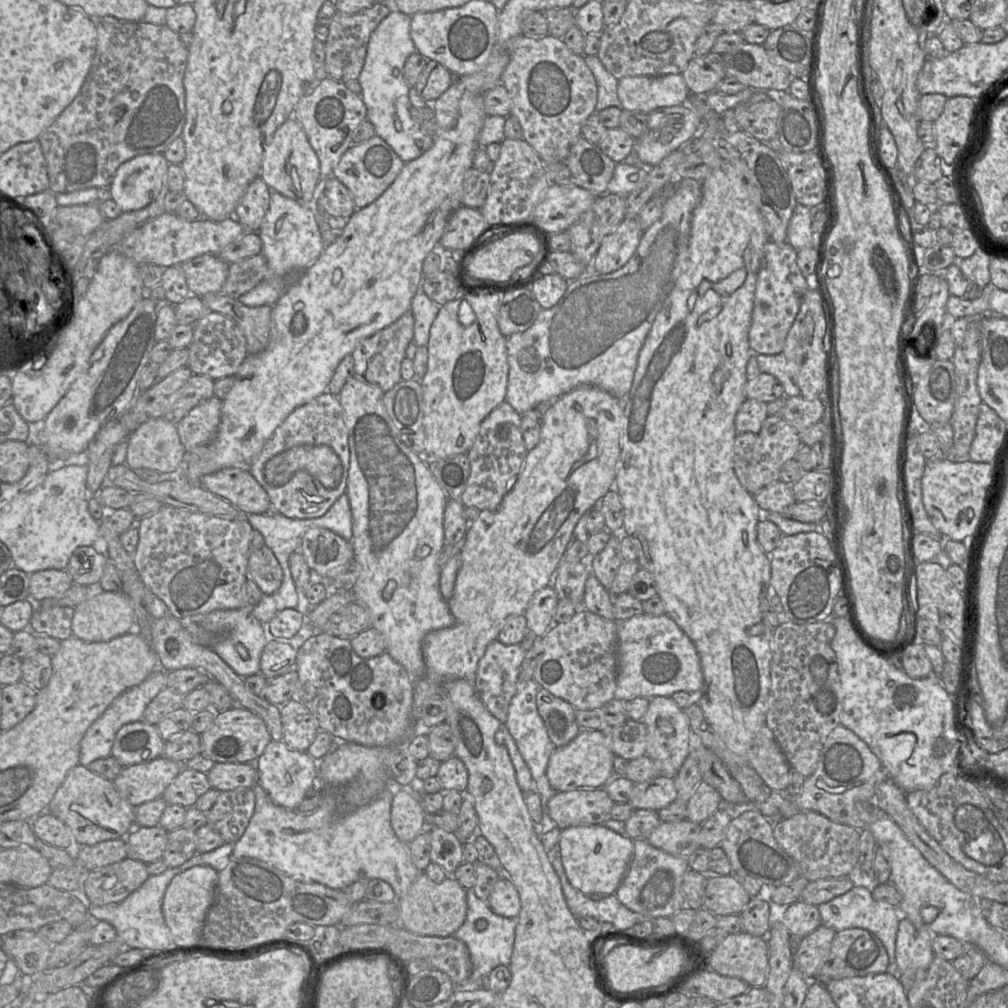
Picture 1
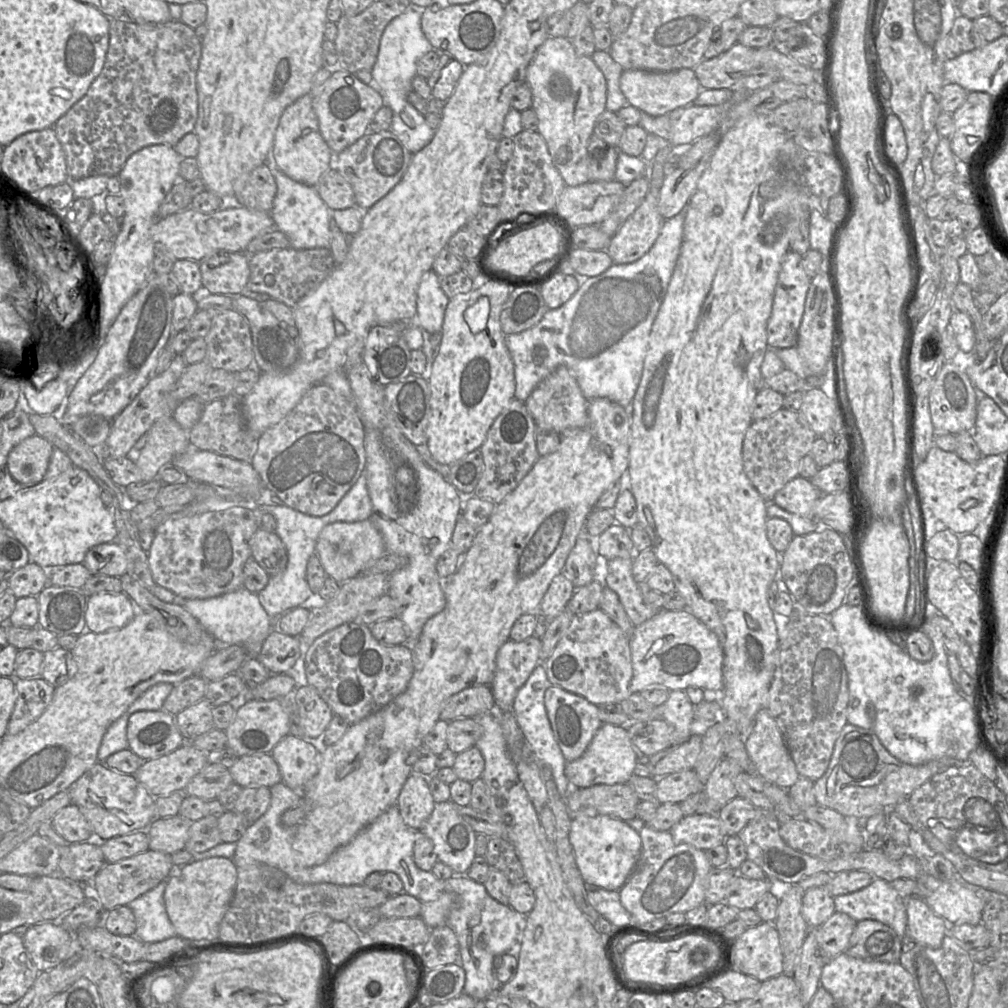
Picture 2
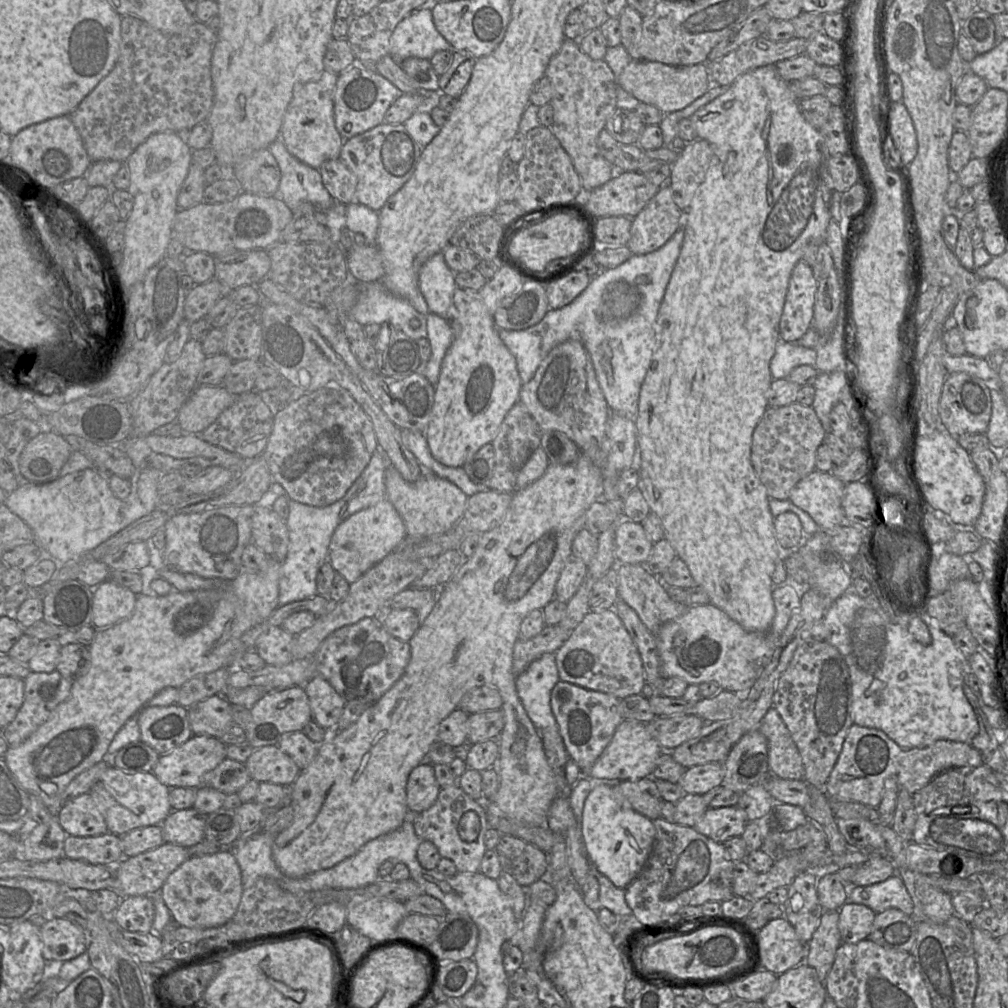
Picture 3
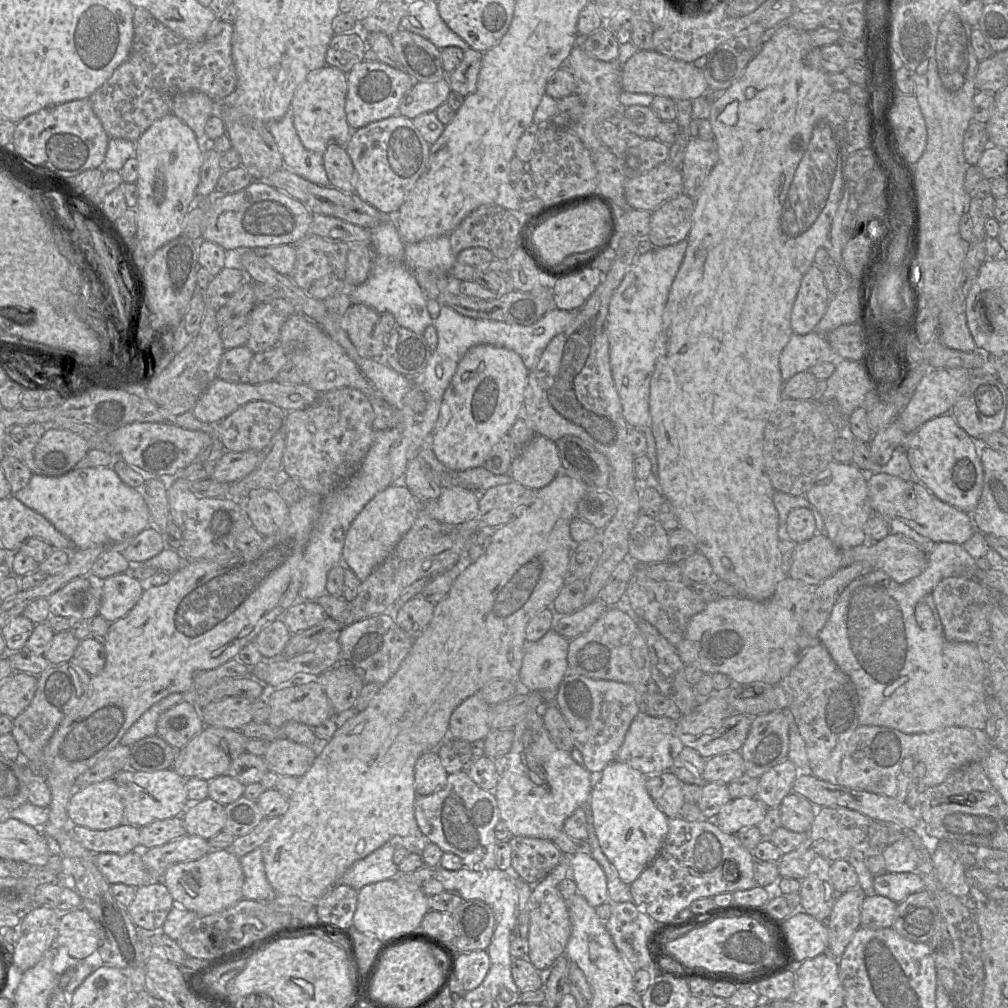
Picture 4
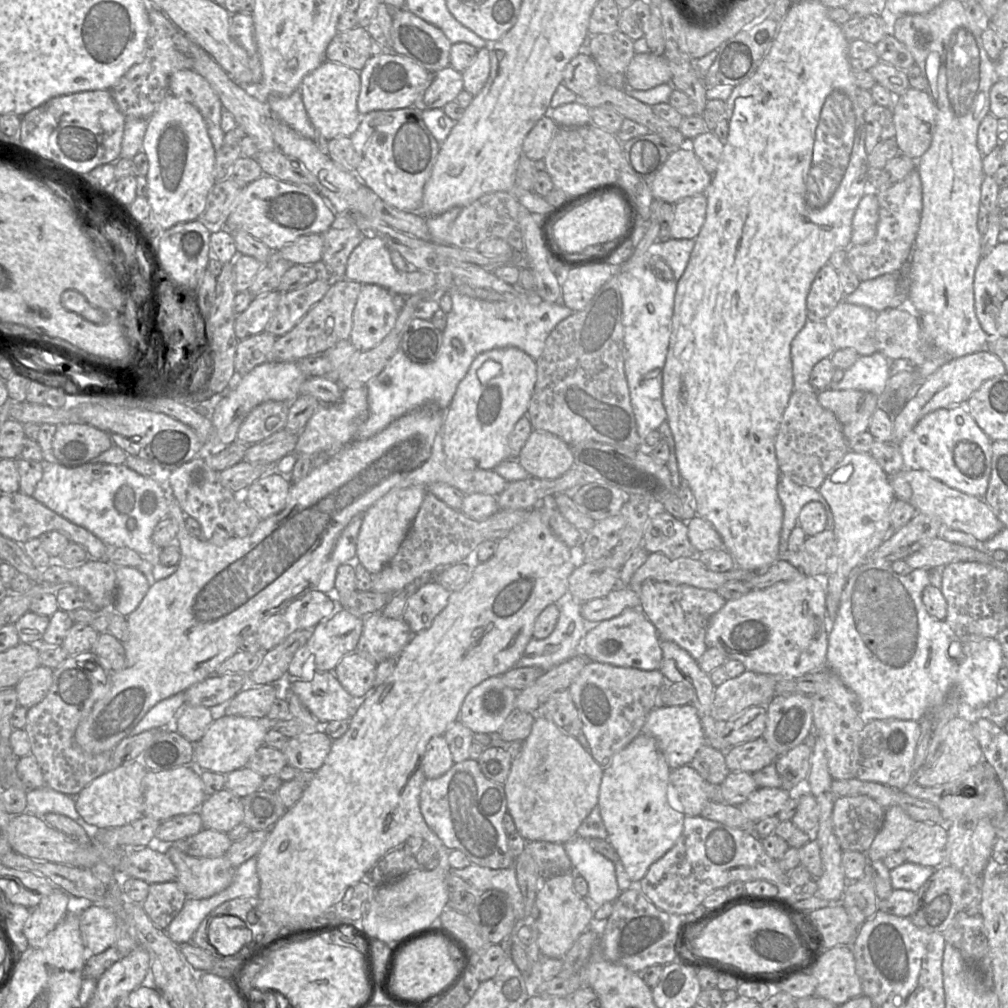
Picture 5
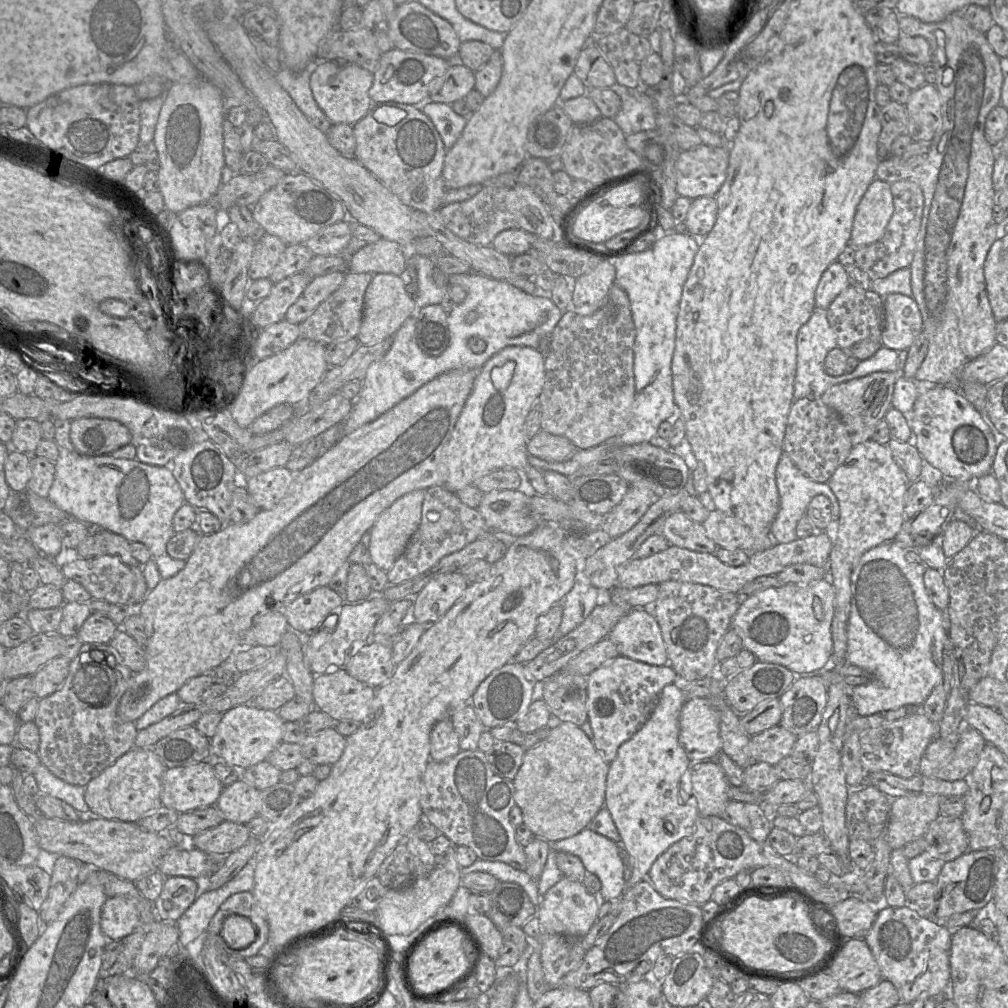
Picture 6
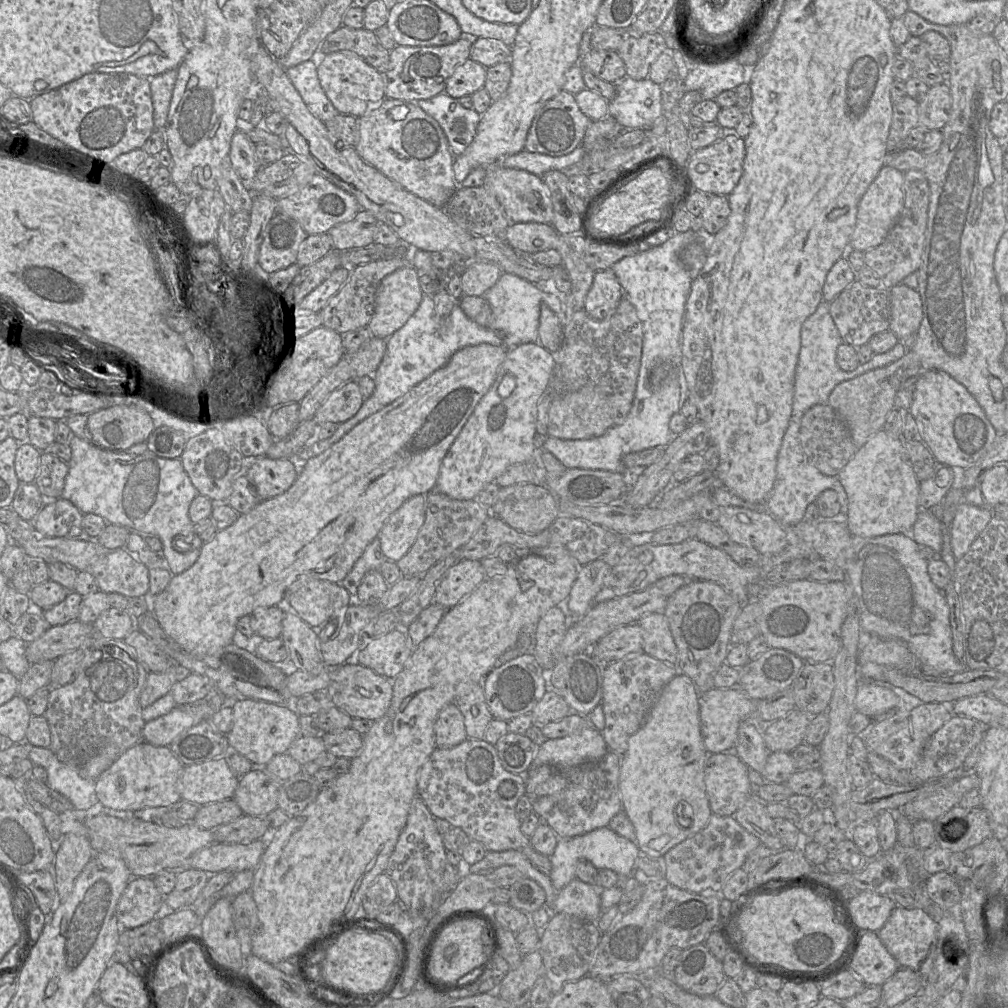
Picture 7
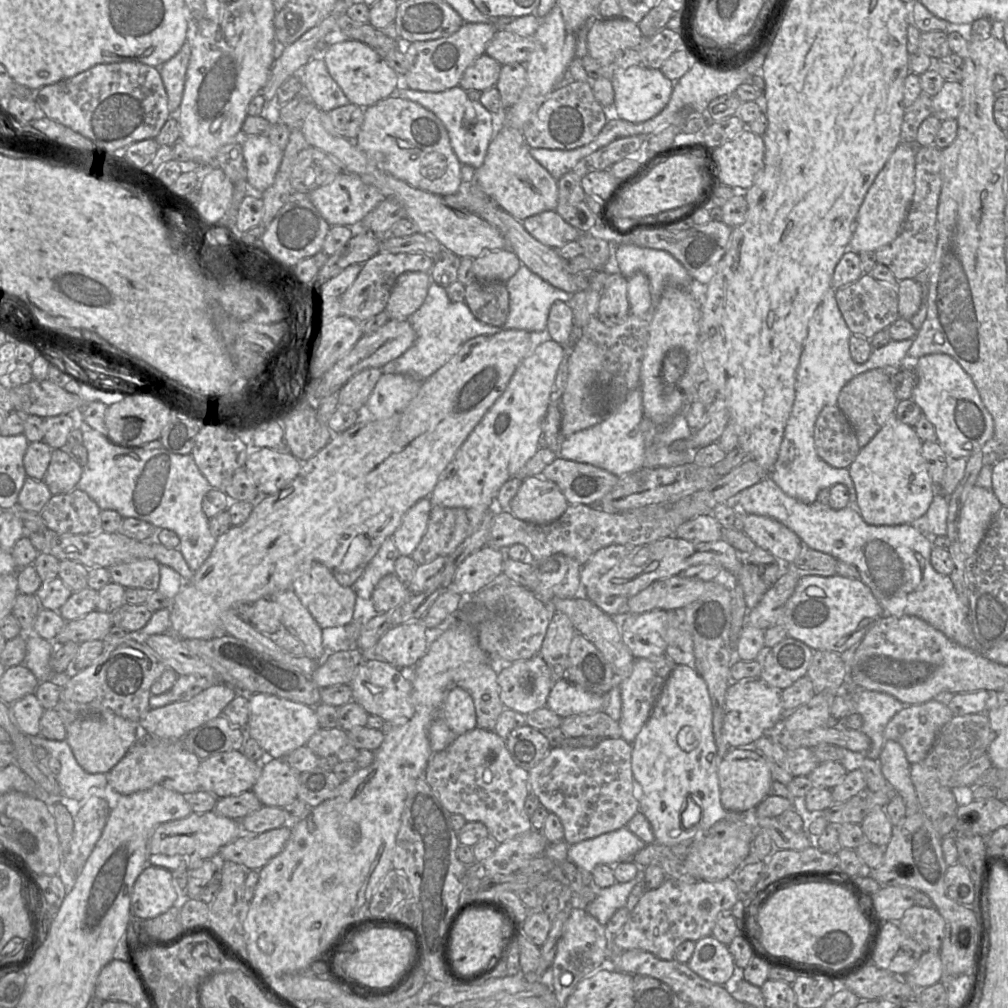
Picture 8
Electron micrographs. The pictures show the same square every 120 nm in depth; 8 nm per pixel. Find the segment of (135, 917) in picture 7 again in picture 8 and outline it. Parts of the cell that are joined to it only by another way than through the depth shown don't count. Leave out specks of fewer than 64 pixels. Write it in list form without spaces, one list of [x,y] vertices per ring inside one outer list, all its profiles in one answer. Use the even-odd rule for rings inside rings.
[[[147,865],[137,877],[131,897],[131,916],[146,920],[154,918],[185,898],[180,898],[169,870]]]

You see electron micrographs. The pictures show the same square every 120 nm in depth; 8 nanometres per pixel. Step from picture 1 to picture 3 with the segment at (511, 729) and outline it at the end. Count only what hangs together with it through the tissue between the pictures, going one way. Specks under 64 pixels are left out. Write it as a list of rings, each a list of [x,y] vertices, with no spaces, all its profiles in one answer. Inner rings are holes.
[[[555,653],[543,654],[539,659],[533,661],[516,679],[519,698],[539,735],[542,730],[549,730],[553,733],[559,731],[551,708],[551,692],[559,680]]]

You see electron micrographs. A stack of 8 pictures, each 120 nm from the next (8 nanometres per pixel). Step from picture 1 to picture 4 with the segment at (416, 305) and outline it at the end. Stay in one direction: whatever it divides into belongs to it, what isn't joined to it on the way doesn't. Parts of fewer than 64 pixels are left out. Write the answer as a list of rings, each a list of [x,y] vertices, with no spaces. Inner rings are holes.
[[[450,235],[405,245],[404,265],[428,298],[436,299],[447,286],[448,280],[457,280],[450,275],[455,262]]]

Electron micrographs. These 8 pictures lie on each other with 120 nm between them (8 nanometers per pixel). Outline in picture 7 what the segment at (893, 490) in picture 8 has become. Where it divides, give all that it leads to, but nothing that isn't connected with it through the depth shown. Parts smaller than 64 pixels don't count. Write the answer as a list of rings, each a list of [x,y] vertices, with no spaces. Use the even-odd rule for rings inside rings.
[[[882,429],[872,436],[837,475],[848,498],[847,526],[860,537],[877,537],[887,534],[910,533],[920,508],[918,505],[919,481],[909,464],[900,437],[892,437]]]

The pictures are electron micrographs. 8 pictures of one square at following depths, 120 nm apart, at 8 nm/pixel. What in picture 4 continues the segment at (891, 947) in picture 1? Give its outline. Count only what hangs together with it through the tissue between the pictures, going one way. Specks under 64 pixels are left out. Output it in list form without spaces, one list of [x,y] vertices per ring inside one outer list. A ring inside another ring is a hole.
[[[916,871],[885,872],[874,876],[873,886],[875,895],[885,896],[899,904],[909,895],[922,890],[924,882]]]

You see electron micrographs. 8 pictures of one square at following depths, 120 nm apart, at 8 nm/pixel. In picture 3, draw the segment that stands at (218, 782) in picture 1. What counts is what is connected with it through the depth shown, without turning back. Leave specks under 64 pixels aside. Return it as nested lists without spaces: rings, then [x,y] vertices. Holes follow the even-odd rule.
[[[278,745],[255,749],[244,764],[251,779],[286,787],[291,786],[301,772],[293,759]]]

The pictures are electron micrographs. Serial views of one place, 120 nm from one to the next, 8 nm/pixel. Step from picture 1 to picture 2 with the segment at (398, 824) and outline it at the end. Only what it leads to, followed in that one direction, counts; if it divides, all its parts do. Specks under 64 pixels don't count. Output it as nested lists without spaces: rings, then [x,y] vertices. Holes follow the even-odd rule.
[[[411,773],[397,800],[405,824],[418,831],[422,829],[434,810],[435,802],[429,789],[429,777]]]

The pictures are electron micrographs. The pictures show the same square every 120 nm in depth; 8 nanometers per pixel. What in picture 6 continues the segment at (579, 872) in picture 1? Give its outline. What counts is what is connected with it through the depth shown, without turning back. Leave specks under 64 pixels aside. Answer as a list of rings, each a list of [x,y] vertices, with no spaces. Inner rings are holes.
[[[674,683],[666,685],[647,721],[619,747],[616,758],[609,766],[605,807],[609,810],[624,848],[631,858],[631,877],[626,882],[626,889],[647,879],[650,868],[661,854],[673,844],[693,834],[696,820],[700,816],[695,798],[690,794],[690,788],[688,794],[684,794],[681,789],[681,778],[692,763],[678,741],[679,716],[686,701],[683,692]]]

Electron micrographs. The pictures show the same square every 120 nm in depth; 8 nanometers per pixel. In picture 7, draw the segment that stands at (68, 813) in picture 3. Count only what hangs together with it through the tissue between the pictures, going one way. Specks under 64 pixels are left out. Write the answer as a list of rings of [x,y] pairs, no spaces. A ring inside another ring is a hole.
[[[144,740],[127,749],[95,780],[99,803],[107,811],[135,813],[146,808],[169,807],[181,799],[179,779],[184,765],[168,746],[156,746]]]

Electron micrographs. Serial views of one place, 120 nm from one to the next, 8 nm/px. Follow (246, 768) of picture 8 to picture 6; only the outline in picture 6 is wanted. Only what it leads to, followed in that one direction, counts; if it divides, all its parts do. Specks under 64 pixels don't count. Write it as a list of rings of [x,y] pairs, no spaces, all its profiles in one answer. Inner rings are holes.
[[[214,762],[166,768],[161,778],[162,806],[184,813],[215,805],[223,784],[214,772]]]

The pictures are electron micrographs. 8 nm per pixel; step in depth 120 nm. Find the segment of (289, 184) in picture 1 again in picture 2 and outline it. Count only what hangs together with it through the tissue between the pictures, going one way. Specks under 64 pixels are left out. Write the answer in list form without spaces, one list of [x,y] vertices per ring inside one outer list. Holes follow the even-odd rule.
[[[312,90],[286,108],[274,136],[272,157],[278,169],[292,180],[316,187],[321,176],[333,166],[334,154],[324,141],[313,109]]]

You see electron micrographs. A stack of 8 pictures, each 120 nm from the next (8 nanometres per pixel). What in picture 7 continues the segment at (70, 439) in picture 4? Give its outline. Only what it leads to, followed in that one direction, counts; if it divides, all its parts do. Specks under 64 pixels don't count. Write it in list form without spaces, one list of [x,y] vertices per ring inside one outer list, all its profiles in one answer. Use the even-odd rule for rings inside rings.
[[[115,405],[88,414],[92,442],[109,450],[127,450],[146,442],[155,428],[153,417],[144,409]]]

